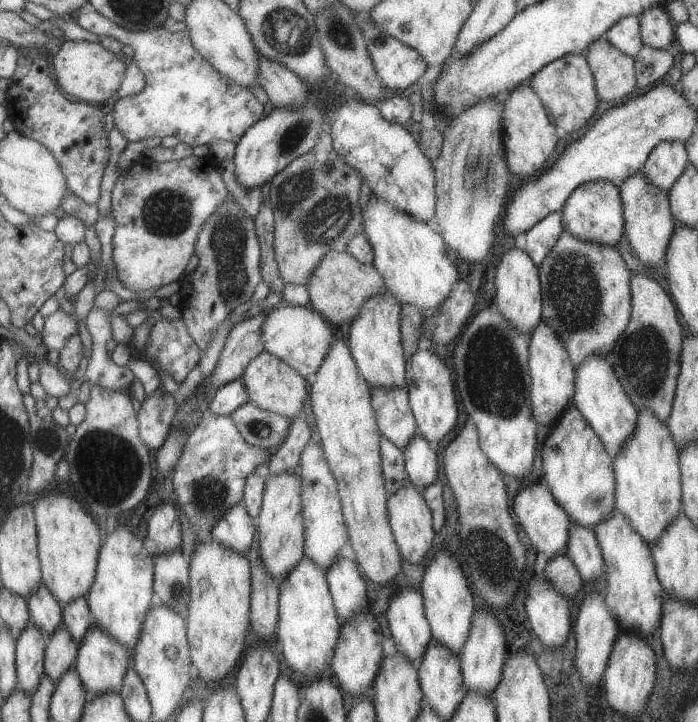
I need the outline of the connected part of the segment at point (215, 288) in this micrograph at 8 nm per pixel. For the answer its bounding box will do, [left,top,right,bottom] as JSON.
[180,195,263,350]

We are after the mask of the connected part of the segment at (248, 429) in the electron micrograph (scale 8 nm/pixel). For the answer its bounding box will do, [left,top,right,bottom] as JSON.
[230,400,291,450]

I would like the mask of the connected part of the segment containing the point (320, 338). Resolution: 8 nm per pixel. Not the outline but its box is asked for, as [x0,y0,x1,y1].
[262,303,336,378]

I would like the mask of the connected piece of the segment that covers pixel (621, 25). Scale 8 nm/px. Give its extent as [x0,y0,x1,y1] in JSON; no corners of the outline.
[606,15,643,58]

